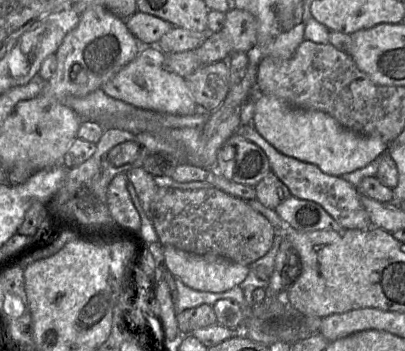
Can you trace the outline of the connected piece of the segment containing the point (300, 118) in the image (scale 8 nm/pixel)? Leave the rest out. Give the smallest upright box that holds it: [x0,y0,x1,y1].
[251,93,389,177]

